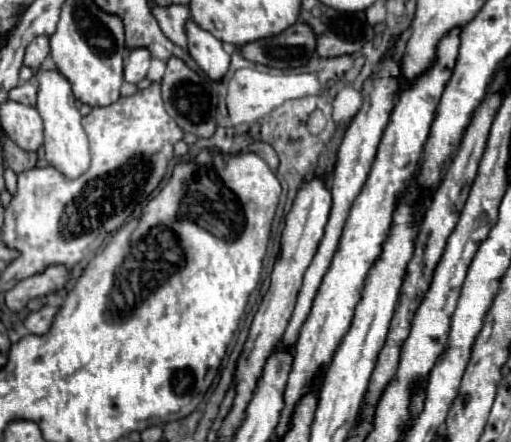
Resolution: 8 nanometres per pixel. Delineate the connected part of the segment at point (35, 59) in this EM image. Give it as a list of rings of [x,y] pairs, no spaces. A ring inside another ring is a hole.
[[[40,35],[36,37],[28,47],[26,47],[26,55],[24,55],[24,65],[28,65],[32,71],[38,71],[42,61],[48,57],[50,53],[50,45],[48,45],[48,37]]]

